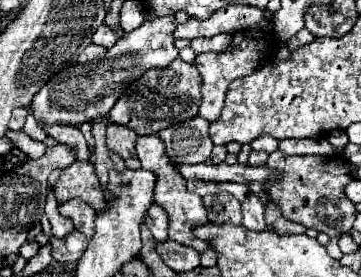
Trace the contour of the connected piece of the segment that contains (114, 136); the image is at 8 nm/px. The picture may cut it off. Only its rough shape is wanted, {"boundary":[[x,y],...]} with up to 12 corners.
{"boundary":[[108,124],[106,146],[126,162],[140,168],[136,138],[130,128]]}

